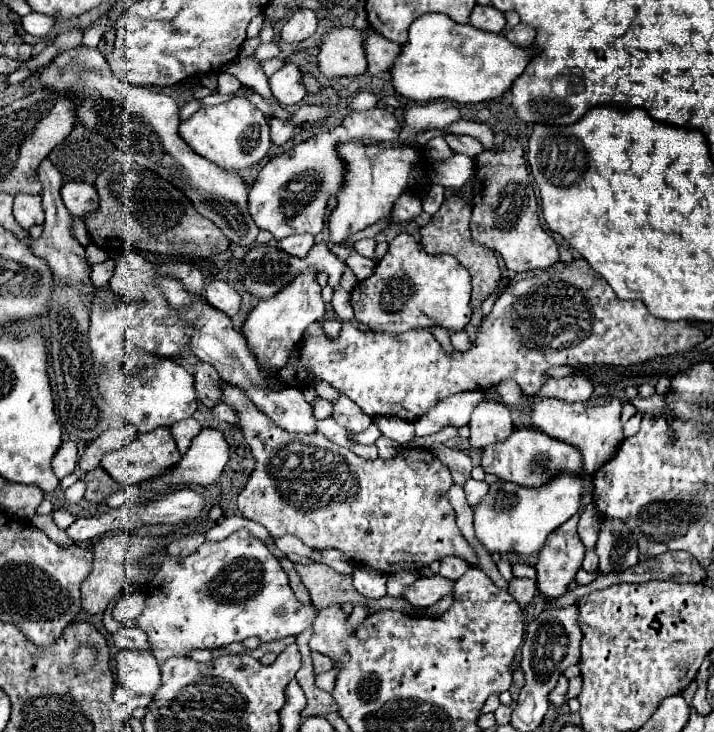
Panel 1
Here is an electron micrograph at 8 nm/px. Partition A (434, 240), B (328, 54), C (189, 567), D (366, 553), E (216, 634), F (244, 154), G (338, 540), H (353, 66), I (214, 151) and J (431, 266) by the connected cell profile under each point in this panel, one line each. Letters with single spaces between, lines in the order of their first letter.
A
B H
C E
D G
F I
J

